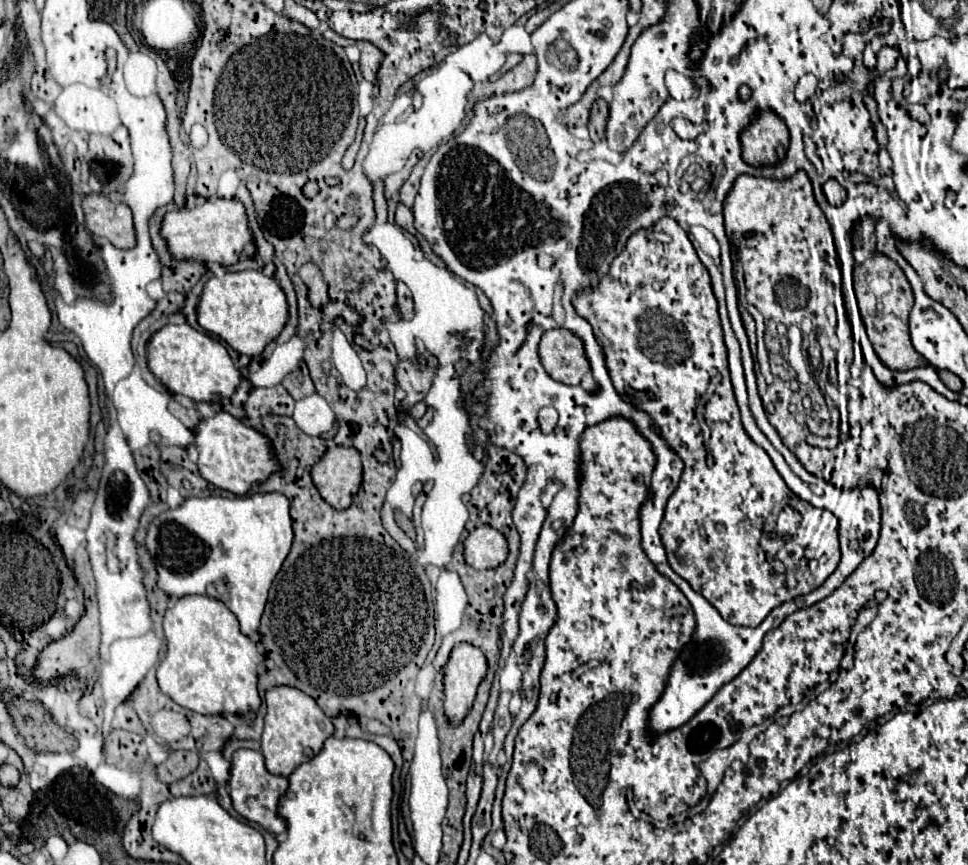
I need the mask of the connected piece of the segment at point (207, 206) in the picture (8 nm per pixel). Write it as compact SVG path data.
M209 198L203 206L197 206L193 210L175 210L175 212L167 212L165 214L165 222L163 222L163 228L161 228L161 236L167 240L171 252L179 258L179 260L197 260L201 258L203 262L217 262L221 266L231 266L235 264L241 254L243 254L243 248L253 242L253 234L251 234L251 228L249 228L249 218L247 218L247 212L245 212L245 206L243 202L239 202L237 198L231 198L231 200L225 200L225 198Z

